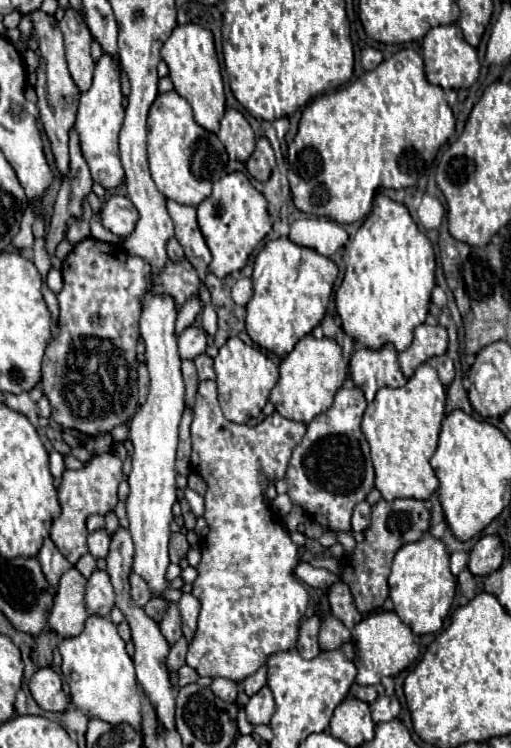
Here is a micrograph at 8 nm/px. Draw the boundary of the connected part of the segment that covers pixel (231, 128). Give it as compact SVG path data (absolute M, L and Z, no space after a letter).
M227 109L221 119L221 131L217 133L231 159L247 161L255 149L255 133L249 121L237 109Z

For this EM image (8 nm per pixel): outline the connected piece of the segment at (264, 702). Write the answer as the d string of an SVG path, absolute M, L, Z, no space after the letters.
M265 685L261 687L245 705L245 713L249 723L259 725L259 723L269 723L273 713L275 713L275 699L271 695L271 689Z

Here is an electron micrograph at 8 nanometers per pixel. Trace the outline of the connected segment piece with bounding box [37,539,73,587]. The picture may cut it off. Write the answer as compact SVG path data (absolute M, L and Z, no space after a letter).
M45 539L43 541L43 547L41 547L41 555L37 555L39 563L41 563L41 569L47 577L47 581L57 587L59 585L59 579L65 571L69 571L73 565L57 551L57 547L53 545L51 539Z

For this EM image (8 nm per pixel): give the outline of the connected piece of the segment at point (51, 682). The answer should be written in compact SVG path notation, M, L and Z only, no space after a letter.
M51 667L39 669L31 677L29 689L31 689L31 695L37 701L37 705L45 711L65 711L69 705L69 699L63 691L61 677Z

